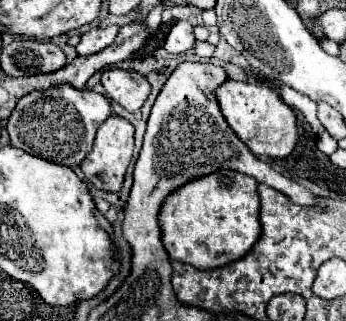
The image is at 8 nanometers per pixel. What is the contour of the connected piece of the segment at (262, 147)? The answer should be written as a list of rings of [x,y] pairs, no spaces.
[[[226,80],[214,96],[218,98],[218,106],[222,116],[230,124],[230,128],[238,134],[238,138],[250,148],[254,156],[270,156],[270,158],[284,158],[294,150],[298,138],[296,116],[292,108],[268,86],[258,82],[234,82]]]

